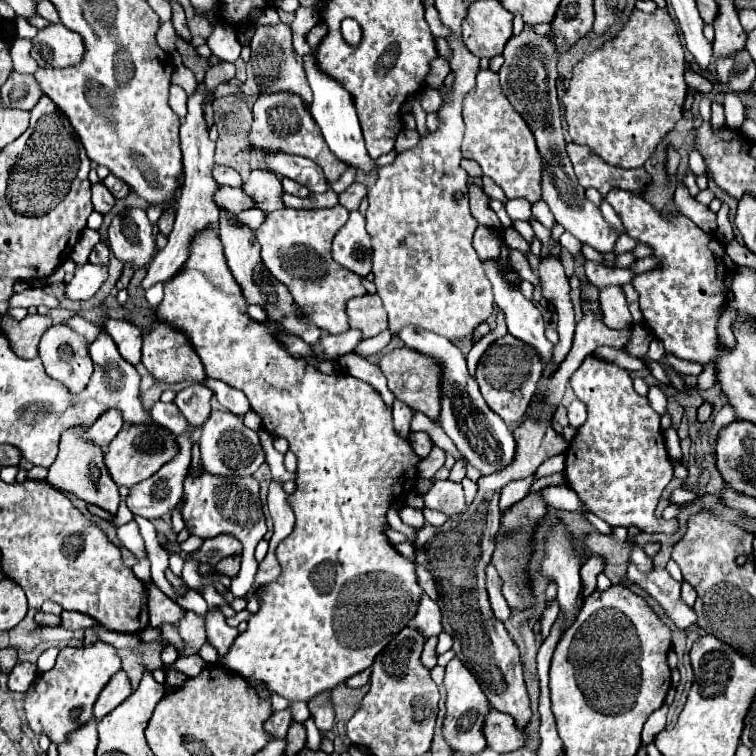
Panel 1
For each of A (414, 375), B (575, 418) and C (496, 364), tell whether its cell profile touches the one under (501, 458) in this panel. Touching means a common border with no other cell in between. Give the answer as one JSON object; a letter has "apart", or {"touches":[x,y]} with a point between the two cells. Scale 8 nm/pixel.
{"A":{"touches":[440,376]},"B":"apart","C":{"touches":[489,405]}}

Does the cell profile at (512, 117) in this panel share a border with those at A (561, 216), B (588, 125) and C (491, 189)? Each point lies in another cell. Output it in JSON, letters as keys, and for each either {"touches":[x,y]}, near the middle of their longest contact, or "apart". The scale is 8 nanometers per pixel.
{"A":{"touches":[528,127]},"B":"apart","C":{"touches":[496,184]}}

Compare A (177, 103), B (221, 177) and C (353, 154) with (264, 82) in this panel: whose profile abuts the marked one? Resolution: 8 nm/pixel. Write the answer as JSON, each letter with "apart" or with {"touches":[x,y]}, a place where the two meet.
{"A":"apart","B":"apart","C":{"touches":[308,82]}}

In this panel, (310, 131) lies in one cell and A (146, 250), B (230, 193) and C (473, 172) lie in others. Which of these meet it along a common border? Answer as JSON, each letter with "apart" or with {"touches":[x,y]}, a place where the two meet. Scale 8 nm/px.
{"A":"apart","B":"apart","C":"apart"}

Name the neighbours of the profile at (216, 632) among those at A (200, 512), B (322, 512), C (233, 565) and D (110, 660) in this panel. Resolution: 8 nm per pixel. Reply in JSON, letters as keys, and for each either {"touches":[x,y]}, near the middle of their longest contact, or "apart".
{"A":"apart","B":{"touches":[228,650]},"C":"apart","D":"apart"}

